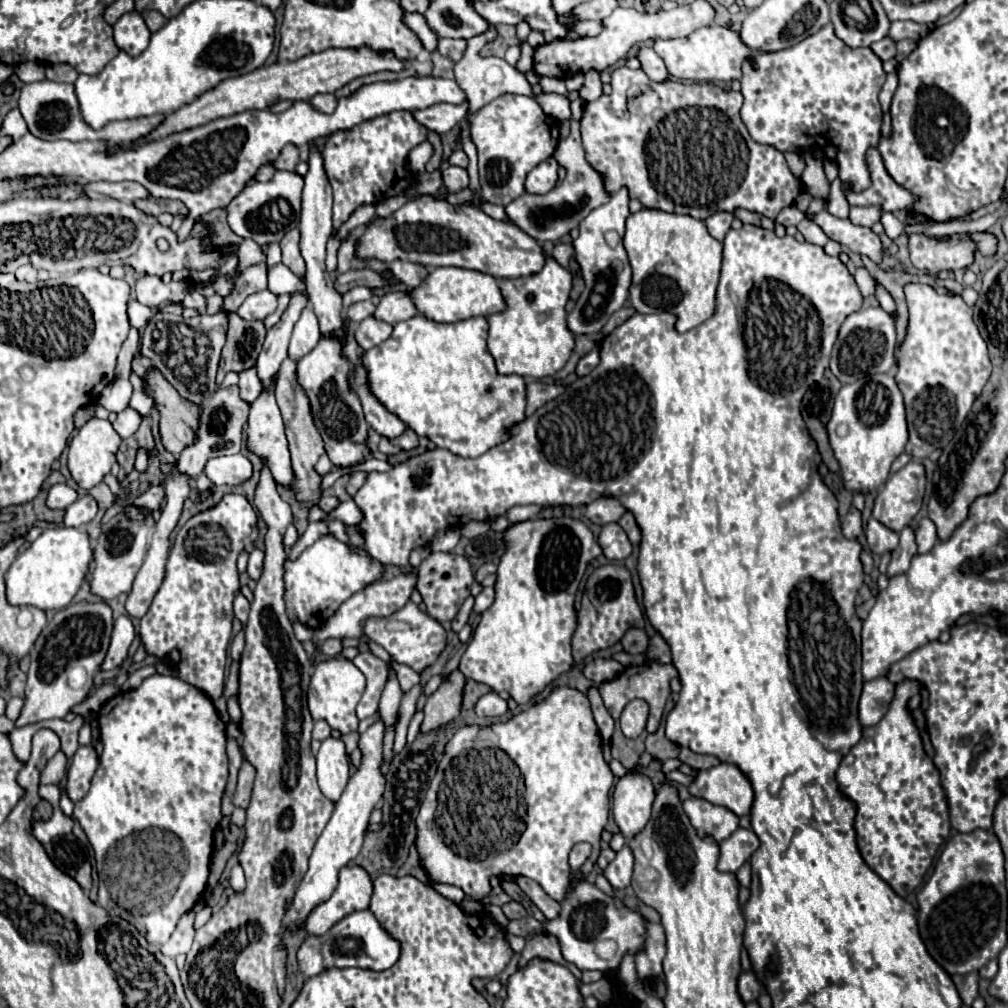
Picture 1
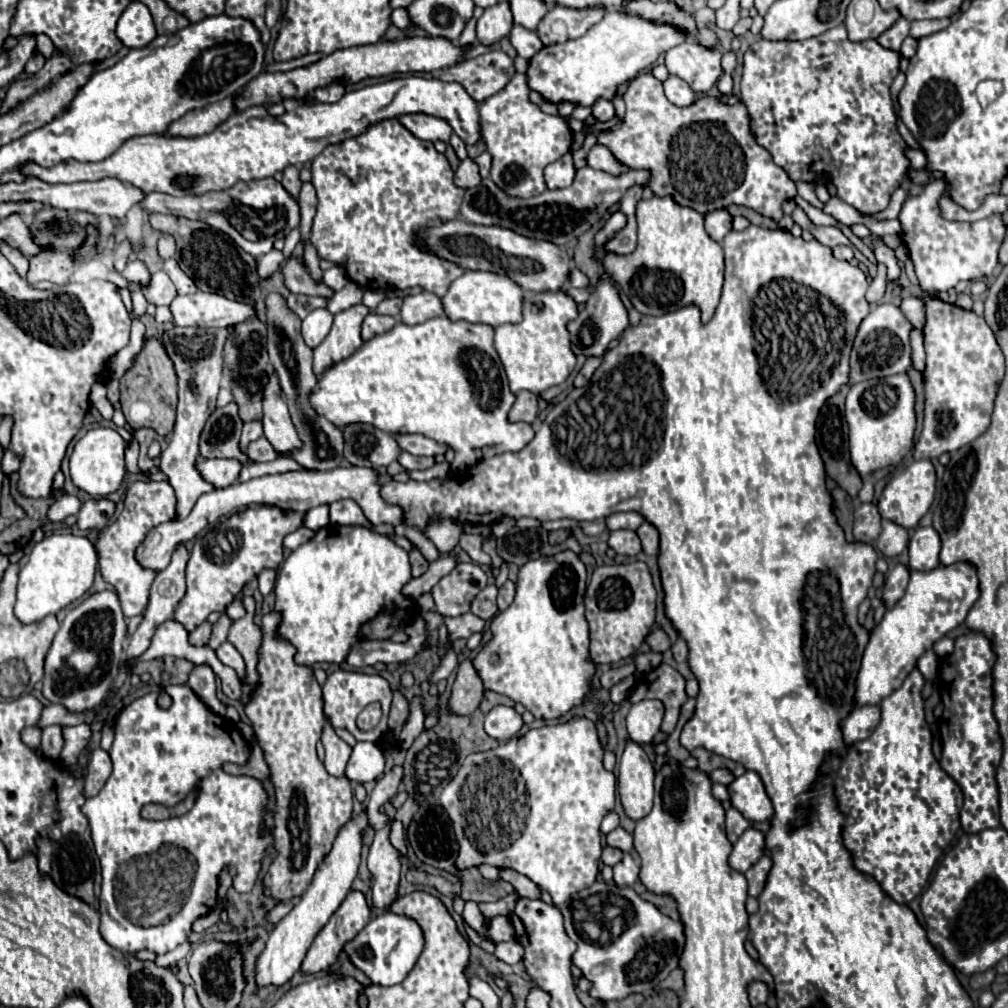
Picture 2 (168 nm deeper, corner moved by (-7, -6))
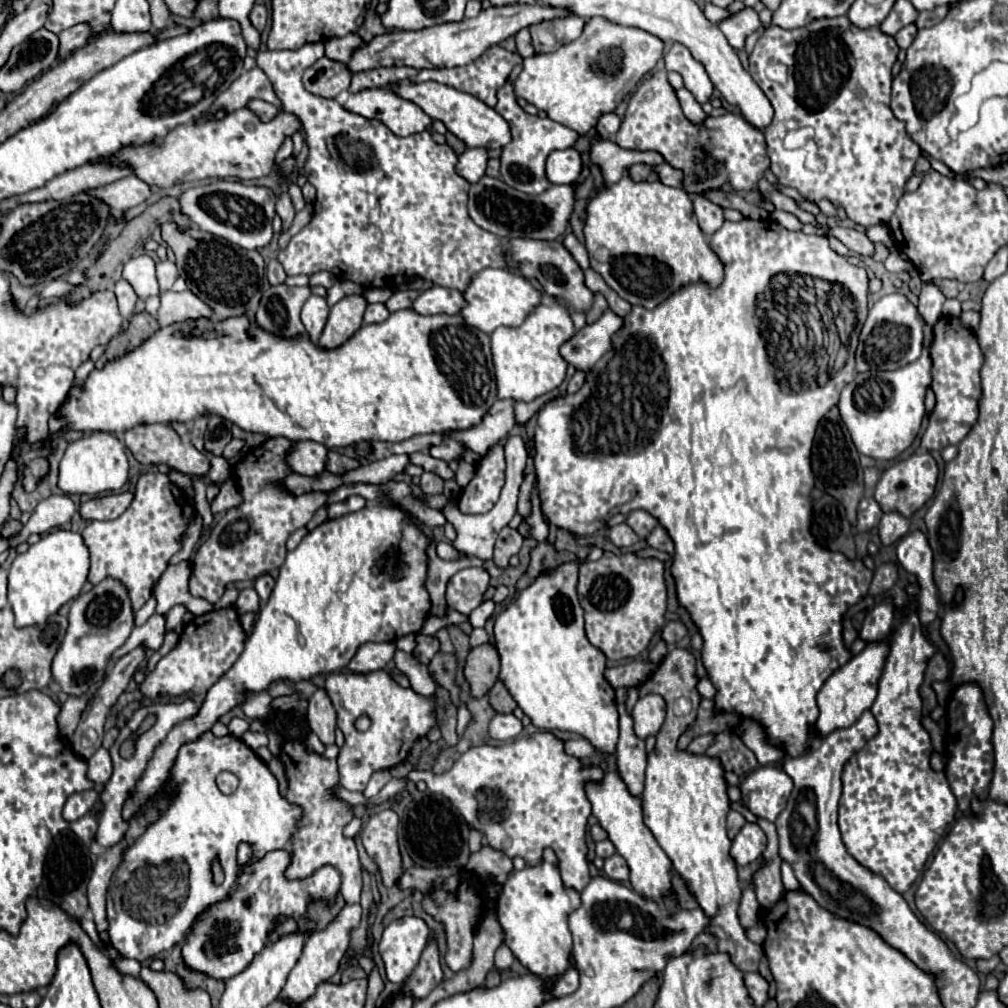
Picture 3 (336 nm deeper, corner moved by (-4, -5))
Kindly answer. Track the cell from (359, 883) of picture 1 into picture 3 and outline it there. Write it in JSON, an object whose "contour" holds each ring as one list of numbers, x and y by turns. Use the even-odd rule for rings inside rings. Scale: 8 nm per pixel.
{"contour":[[357,903,355,905,345,905,343,911,339,913,339,917,325,931,319,931,305,941,303,953,301,953,297,965,291,969,291,973,287,977,287,983,279,993,279,999,283,1003,301,1005,303,1001,307,1001,315,995,319,983,329,981,337,973,339,961,341,961,341,957,343,957,343,953,347,951,347,945,349,945,349,935,359,925,359,921,361,921,361,905,357,905]]}

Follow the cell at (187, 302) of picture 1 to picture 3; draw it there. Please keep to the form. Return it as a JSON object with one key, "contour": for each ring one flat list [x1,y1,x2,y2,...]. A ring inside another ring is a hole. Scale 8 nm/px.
{"contour":[[189,291,161,293,161,307,157,311,159,325,169,325,169,321,185,321,193,317,211,317,211,315,213,311]]}

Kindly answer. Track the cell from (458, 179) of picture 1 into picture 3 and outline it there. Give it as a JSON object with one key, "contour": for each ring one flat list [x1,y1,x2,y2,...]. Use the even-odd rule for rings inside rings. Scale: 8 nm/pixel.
{"contour":[[485,147,465,149,465,153,459,157,457,173,461,173,461,177,465,177,469,183,475,183,485,175,487,159,489,159,489,155,487,155]]}

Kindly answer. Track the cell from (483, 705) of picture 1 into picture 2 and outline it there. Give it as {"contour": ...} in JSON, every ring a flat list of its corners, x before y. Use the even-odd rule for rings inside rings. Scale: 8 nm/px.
{"contour":[[494,706,484,720,484,730,496,740,510,740,522,728,522,716,510,706]]}

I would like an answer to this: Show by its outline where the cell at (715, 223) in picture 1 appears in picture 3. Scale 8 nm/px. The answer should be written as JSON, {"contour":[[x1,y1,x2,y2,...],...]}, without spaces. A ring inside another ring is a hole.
{"contour":[[695,195,693,197,693,207,695,207,695,215,699,219,699,227,701,231,711,237,721,225,723,225,723,209,719,205,713,205,705,195]]}

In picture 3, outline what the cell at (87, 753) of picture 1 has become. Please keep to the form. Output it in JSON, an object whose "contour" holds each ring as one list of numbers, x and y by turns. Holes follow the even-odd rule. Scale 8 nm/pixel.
{"contour":[[99,747,95,751,95,755,87,763,89,763,87,777,97,785,97,789,101,789,111,779,111,773,113,773,113,765,111,765,109,751,103,749,103,747]]}

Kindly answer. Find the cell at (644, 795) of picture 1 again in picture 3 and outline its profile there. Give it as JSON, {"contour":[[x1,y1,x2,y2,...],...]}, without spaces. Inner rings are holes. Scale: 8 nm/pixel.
{"contour":[[619,703,619,743,617,743,617,767,633,795,643,793,645,783,645,741,633,733,633,717,627,713,625,703]]}

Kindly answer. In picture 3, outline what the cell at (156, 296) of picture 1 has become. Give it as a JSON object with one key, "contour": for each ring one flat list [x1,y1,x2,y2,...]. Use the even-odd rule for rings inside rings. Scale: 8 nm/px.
{"contour":[[163,261,163,263,157,263,157,281,159,281,159,287,161,287,161,293,163,291,169,291,171,285,177,281,179,273,177,273,177,267,173,261]]}

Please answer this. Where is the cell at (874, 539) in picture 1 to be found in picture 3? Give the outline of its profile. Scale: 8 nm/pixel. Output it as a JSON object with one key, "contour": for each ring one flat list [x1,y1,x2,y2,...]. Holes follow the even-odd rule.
{"contour":[[897,511,885,513,879,521,879,537,883,545,897,543,909,531,909,519]]}

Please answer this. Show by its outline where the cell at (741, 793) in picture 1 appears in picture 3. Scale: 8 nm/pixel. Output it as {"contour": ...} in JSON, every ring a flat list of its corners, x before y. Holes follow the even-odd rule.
{"contour":[[757,767,741,783,743,805,767,821,775,821,793,791,793,779,777,767]]}

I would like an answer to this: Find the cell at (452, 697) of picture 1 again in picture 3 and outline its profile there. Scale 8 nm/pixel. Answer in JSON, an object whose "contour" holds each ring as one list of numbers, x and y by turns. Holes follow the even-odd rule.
{"contour":[[491,643,471,649,467,655,465,677,471,683,473,697,483,697,497,681,499,675,499,653]]}

